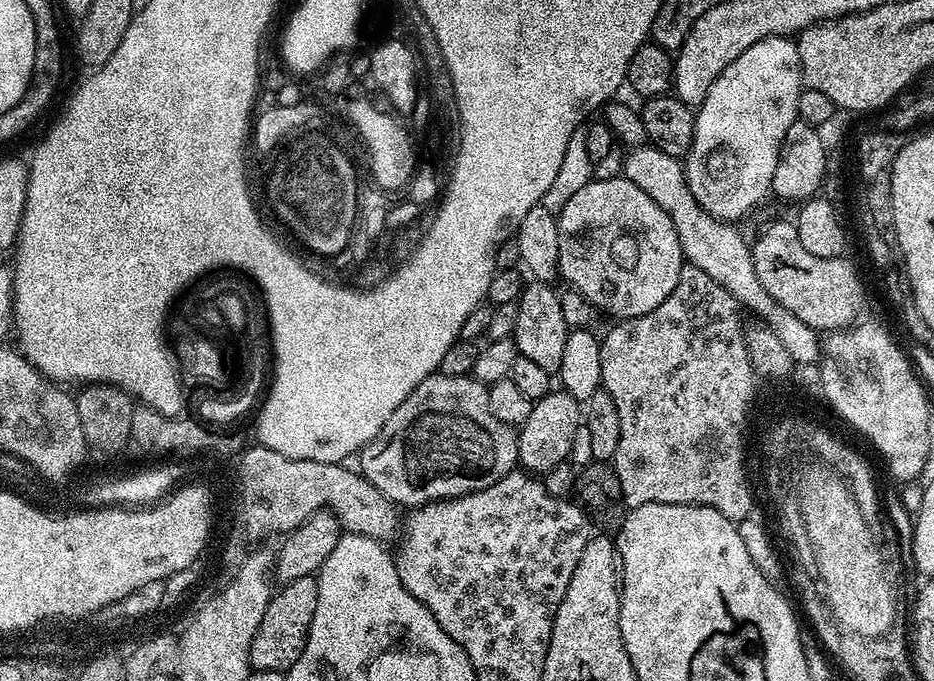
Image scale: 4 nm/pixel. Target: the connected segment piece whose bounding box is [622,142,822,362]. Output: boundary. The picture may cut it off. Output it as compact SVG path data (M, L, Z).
M641 143L641 148L633 147L632 153L623 157L622 175L634 186L650 194L666 214L670 214L670 222L674 222L674 230L678 230L678 242L682 246L682 254L687 263L698 266L698 270L710 274L716 282L731 294L745 308L750 308L761 316L763 323L772 328L774 334L796 362L802 360L819 361L822 355L822 344L818 339L817 329L806 326L802 318L790 314L779 304L758 282L758 274L754 270L754 258L749 241L744 241L742 233L736 229L735 223L719 220L701 206L687 184L685 165L670 154L662 154L653 144Z

